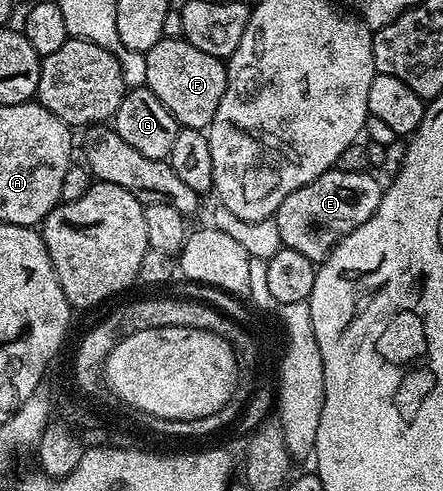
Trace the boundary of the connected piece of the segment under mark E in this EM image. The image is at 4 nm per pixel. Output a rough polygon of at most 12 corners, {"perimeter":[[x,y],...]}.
{"perimeter":[[326,171],[273,218],[282,246],[326,259],[381,205],[367,171]]}

